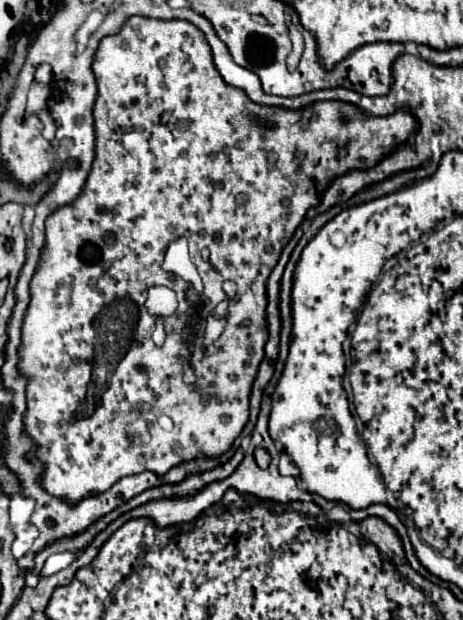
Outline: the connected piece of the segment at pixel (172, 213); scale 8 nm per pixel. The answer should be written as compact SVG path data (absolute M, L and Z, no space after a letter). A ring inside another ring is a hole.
M130 17L124 29L120 31L120 35L102 39L96 51L92 69L98 81L98 99L94 105L96 159L92 163L92 171L86 181L86 187L82 195L76 199L76 203L54 211L46 221L46 247L42 249L40 267L36 275L32 277L32 303L24 319L24 339L20 347L20 371L30 379L28 389L26 389L28 409L24 415L24 423L26 423L28 435L34 441L38 441L38 459L46 467L42 485L50 495L64 497L64 499L68 497L70 503L84 499L84 495L106 491L108 487L112 487L112 483L116 483L118 479L126 475L136 475L146 469L156 471L156 475L164 475L168 469L172 469L176 463L182 463L184 459L194 459L196 455L222 455L230 449L230 445L234 443L234 439L240 435L240 431L244 429L248 421L250 389L252 389L258 365L264 359L264 343L268 339L268 325L264 319L264 311L268 303L266 301L266 279L272 273L272 267L276 267L280 253L284 249L284 243L288 243L288 239L294 235L306 211L320 203L322 177L328 183L336 175L342 175L350 169L368 169L376 165L396 145L406 143L408 137L412 137L418 129L416 119L406 109L400 109L394 115L386 115L386 117L370 117L370 115L364 115L354 105L346 105L340 101L318 101L298 111L258 105L250 101L242 89L236 89L224 83L222 75L214 67L212 49L208 47L204 33L196 25L188 21L178 21L178 19L160 21L160 19L148 19L148 17ZM180 235L188 239L190 249L192 249L192 259L198 271L216 271L218 277L232 279L238 287L236 297L230 299L228 325L222 333L222 357L226 359L222 359L222 365L216 367L214 377L210 377L210 381L206 379L206 389L200 389L196 385L186 385L182 381L180 341L168 339L164 347L156 347L152 343L154 317L144 307L148 289L154 285L164 285L170 289L186 289L186 285L174 285L174 275L166 273L160 267L168 243ZM202 249L210 251L208 261L202 259L200 255ZM126 297L130 297L138 305L138 311L122 311L126 309L122 305ZM118 349L128 349L120 361L118 361Z

